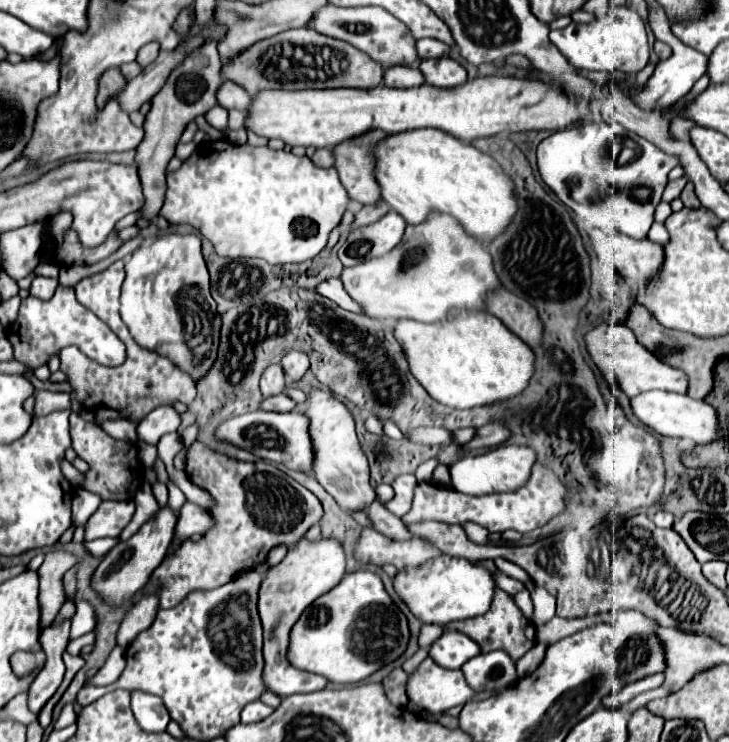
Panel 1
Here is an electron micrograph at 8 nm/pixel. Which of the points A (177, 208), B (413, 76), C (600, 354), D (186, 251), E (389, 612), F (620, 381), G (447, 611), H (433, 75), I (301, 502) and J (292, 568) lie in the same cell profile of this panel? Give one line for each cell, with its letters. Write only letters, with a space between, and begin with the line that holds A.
A
B
C F
D
E
G
H
I
J

